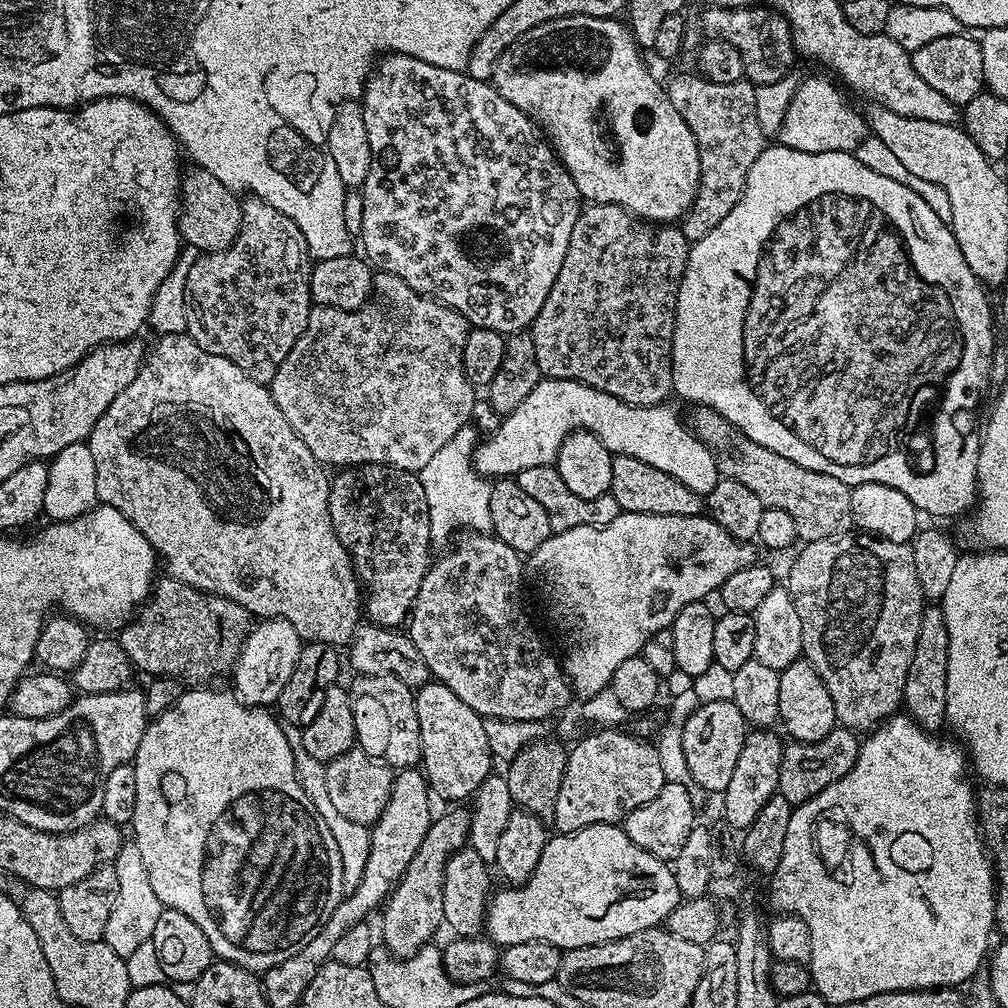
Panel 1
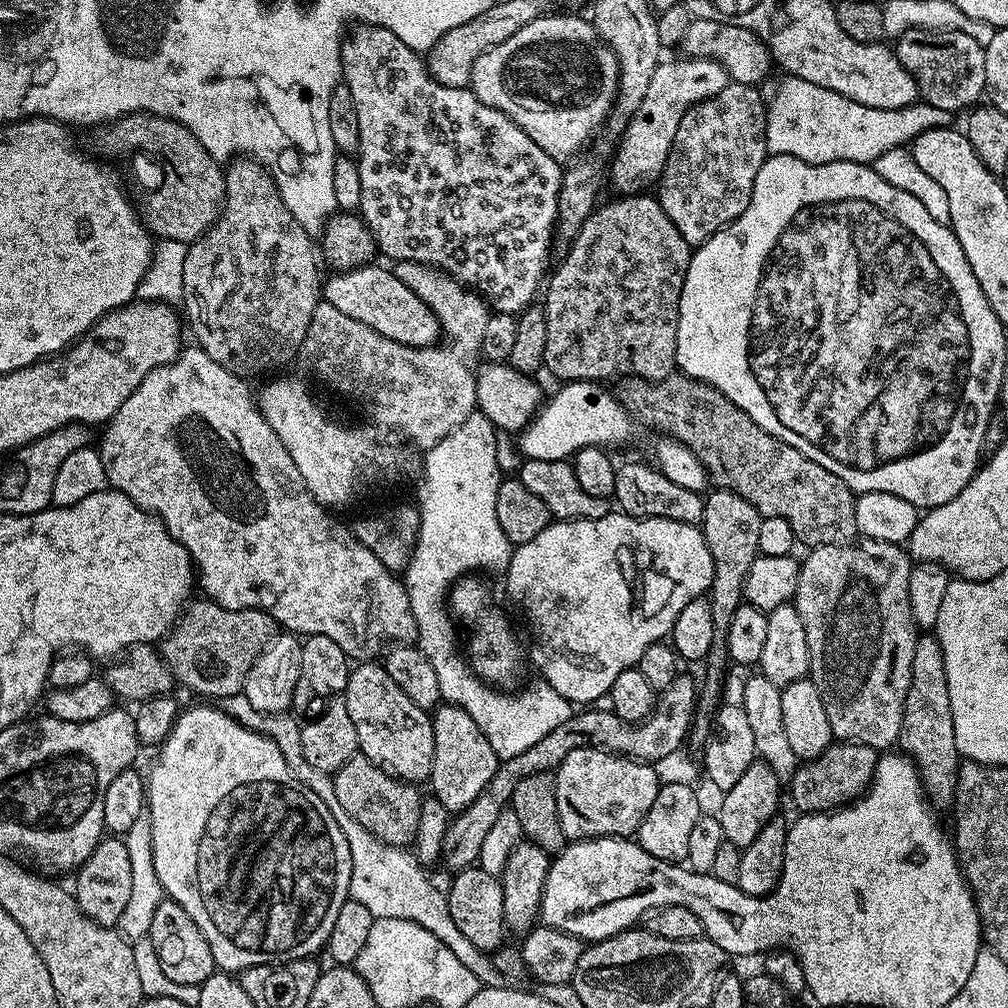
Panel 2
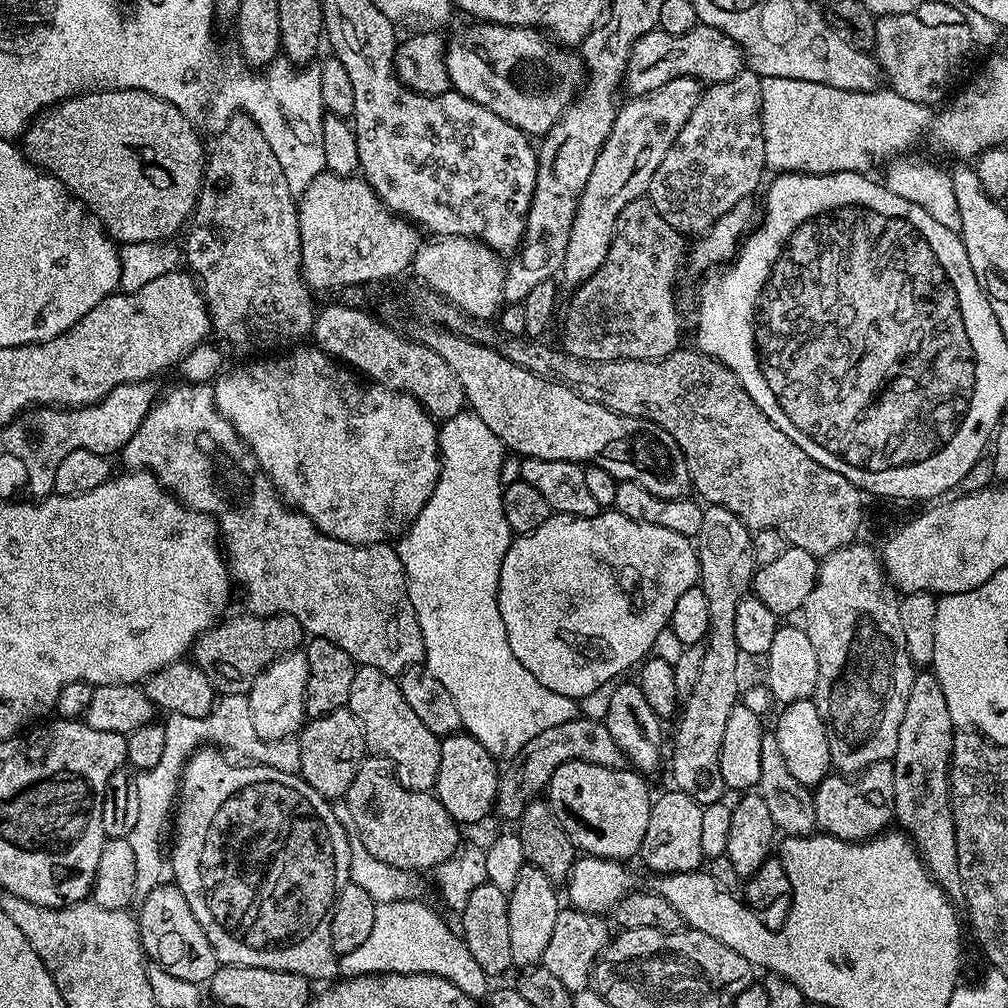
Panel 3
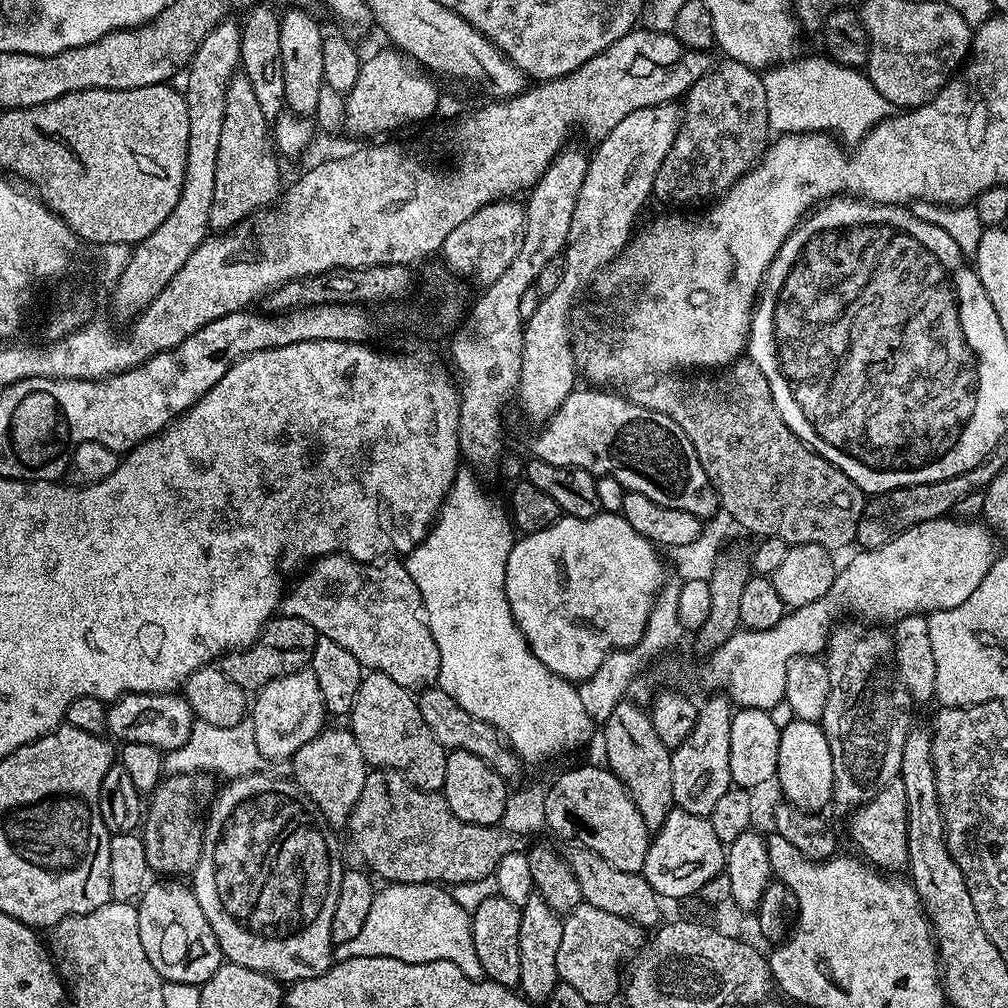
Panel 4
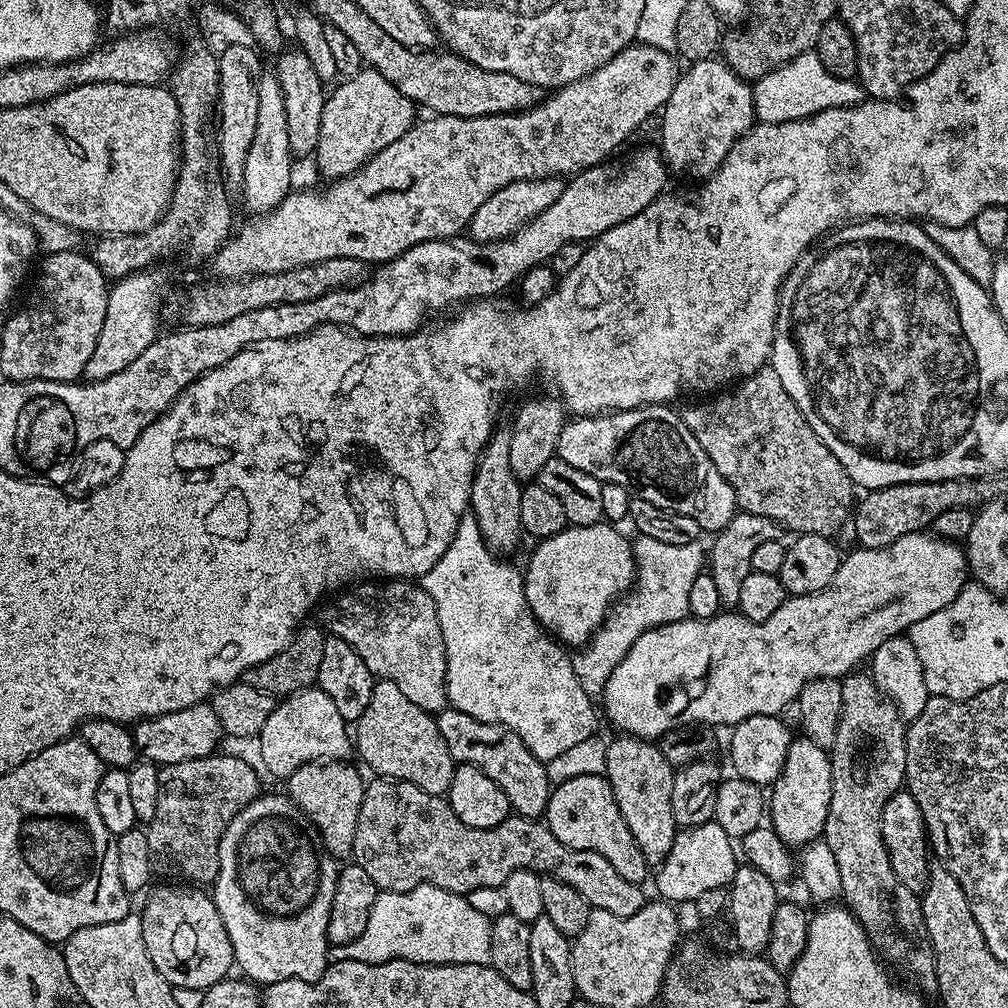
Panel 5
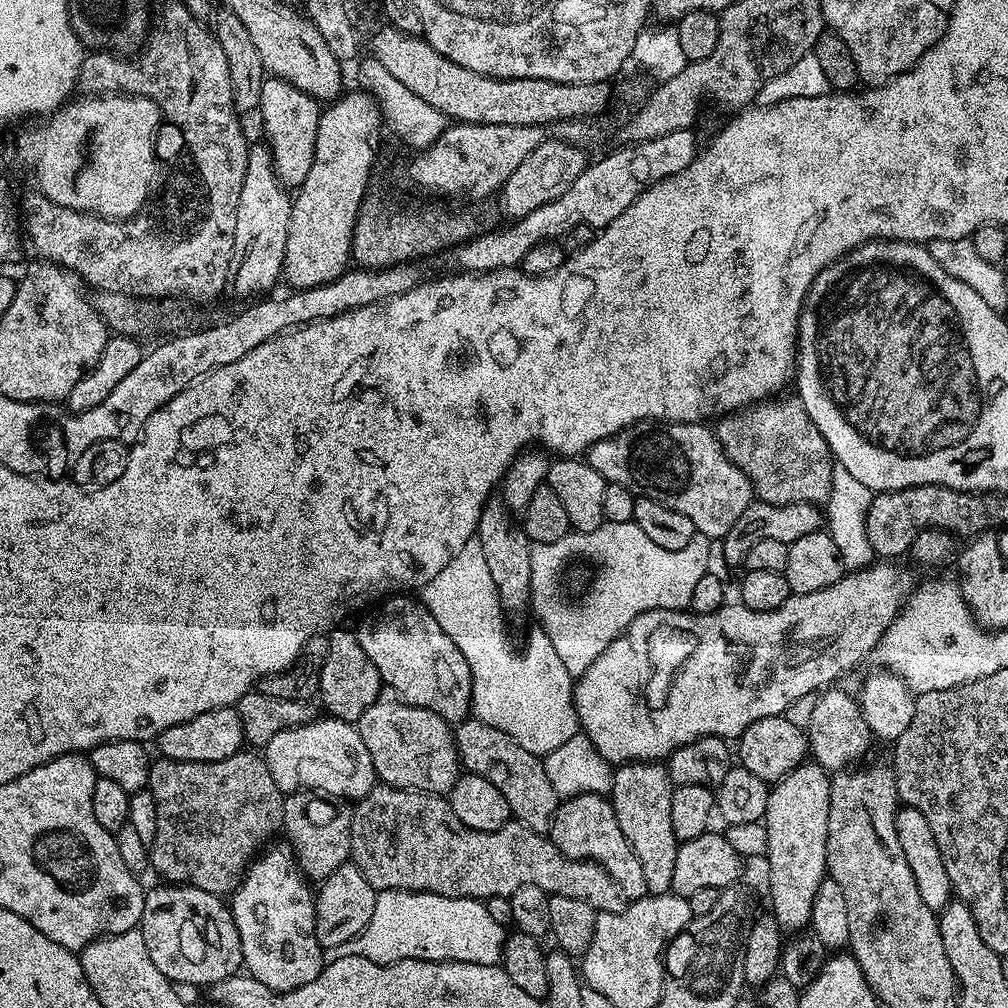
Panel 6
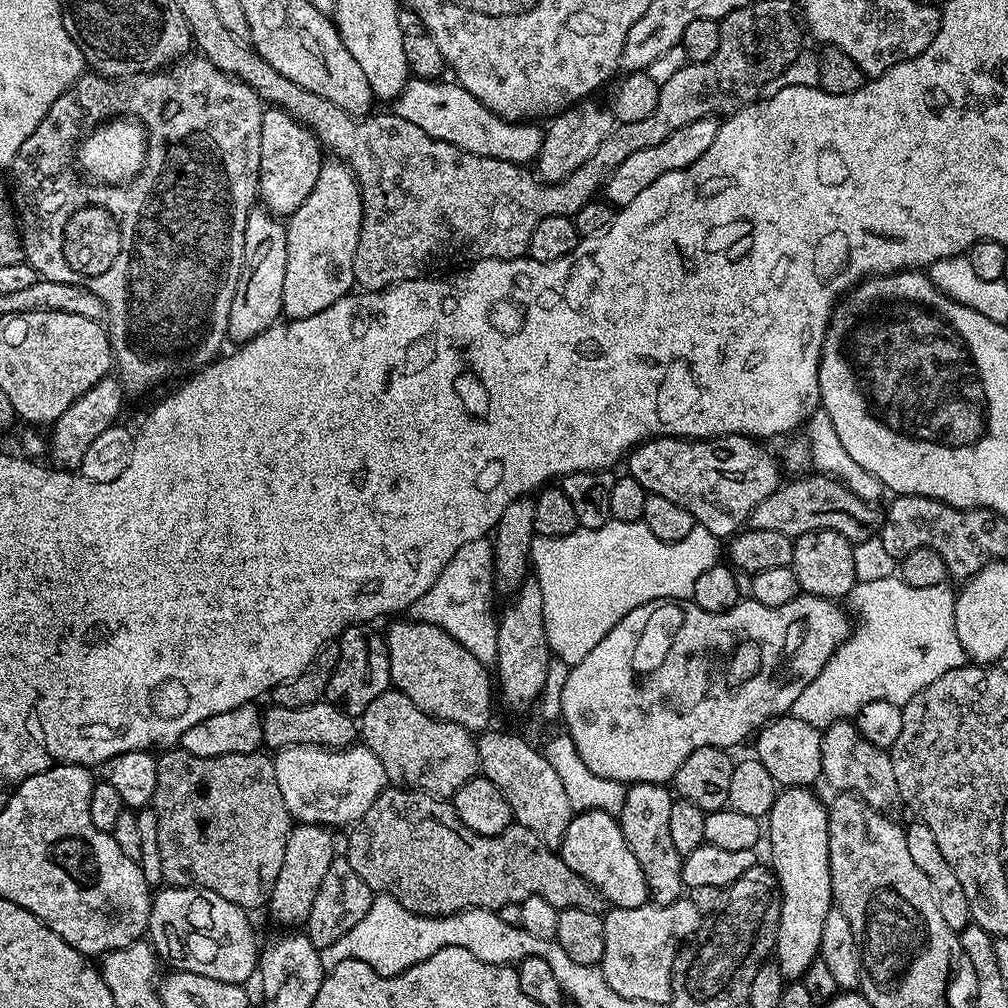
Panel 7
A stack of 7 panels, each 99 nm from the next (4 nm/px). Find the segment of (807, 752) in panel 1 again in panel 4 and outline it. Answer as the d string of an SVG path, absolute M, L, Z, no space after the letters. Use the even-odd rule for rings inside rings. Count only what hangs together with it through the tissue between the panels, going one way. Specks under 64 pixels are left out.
M899 778L888 781L884 787L879 788L867 802L860 805L849 816L852 817L848 820L848 836L856 843L857 850L855 849L855 851L867 863L890 874L907 869L906 790L902 790L902 782Z

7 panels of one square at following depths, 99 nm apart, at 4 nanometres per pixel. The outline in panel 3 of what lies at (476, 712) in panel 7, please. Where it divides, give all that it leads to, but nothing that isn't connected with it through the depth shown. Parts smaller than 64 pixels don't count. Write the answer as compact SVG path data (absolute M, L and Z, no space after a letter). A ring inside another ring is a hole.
M180 382L177 388L172 388L168 393L161 395L152 409L142 418L142 426L134 430L134 438L126 442L126 446L120 449L119 459L124 459L125 469L128 470L150 470L152 475L184 505L185 508L193 512L202 512L206 516L211 516L216 522L219 539L222 541L223 551L226 553L226 563L230 569L230 575L240 588L244 591L244 604L249 613L254 616L293 616L298 618L298 622L304 627L305 633L309 637L321 636L334 646L342 646L346 654L356 661L360 666L374 666L382 670L387 676L399 677L400 673L407 668L415 668L425 663L424 648L422 640L422 631L418 626L418 618L415 617L414 606L410 602L408 593L408 583L404 567L400 561L395 547L391 543L382 544L347 544L341 540L335 540L333 536L326 536L323 532L316 529L316 523L309 516L303 516L299 510L293 510L282 499L279 492L276 491L270 477L260 468L258 458L252 453L251 447L234 430L232 423L225 418L218 410L216 405L216 394L211 383L194 384L191 382Z

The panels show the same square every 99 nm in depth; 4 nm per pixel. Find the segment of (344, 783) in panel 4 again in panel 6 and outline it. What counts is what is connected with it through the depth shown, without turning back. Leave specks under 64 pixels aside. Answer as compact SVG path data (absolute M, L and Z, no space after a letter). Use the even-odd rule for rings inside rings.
M297 790L285 795L282 832L288 835L286 840L296 857L296 863L309 881L322 881L330 874L334 874L338 866L349 863L352 854L352 813L353 809L347 803L325 798L312 790Z

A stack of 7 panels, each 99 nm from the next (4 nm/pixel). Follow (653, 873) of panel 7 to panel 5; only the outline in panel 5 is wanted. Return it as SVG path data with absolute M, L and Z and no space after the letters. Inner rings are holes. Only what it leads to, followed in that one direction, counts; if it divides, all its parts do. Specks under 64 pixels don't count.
M616 734L613 737L613 740L607 741L603 775L607 776L614 790L614 802L618 802L618 810L622 810L626 826L630 826L630 834L634 834L634 842L638 842L642 858L646 858L650 866L658 866L666 854L670 854L670 846L674 846L678 831L674 810L670 806L670 794L674 794L675 771L653 741L642 740L636 734Z

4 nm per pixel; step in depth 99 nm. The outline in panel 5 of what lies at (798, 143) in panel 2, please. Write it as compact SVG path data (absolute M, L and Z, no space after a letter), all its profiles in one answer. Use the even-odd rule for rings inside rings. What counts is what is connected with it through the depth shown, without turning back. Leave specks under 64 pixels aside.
M815 50L798 54L798 58L770 70L770 74L752 84L754 110L761 124L794 122L822 110L848 108L852 104L859 104L865 96L864 89L856 80L834 78L834 74L822 66L822 58L818 58Z

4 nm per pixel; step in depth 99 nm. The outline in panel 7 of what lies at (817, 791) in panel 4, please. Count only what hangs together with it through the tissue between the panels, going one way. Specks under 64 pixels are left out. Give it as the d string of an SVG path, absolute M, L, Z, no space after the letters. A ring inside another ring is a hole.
M808 786L777 791L776 801L766 817L766 844L768 840L768 848L772 851L770 868L775 872L776 884L780 888L780 921L776 927L774 962L788 982L803 978L808 967L818 959L822 942L822 922L826 922L826 914L834 907L830 878L828 810L825 801L820 801L812 791Z

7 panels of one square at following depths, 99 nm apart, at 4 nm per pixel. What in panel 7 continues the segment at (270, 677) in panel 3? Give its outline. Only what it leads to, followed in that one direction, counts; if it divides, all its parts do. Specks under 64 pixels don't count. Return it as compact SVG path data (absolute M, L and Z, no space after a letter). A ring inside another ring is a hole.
M360 742L346 748L337 748L335 750L319 748L317 744L289 744L288 747L279 749L279 751L275 753L273 764L274 773L278 778L278 787L282 792L282 799L286 804L286 810L289 811L291 819L302 824L323 824L332 830L337 830L336 828L342 827L343 824L345 824L345 826L355 824L356 821L362 818L362 814L366 814L366 810L370 810L370 806L374 806L374 802L390 784L386 770L382 770L382 762L378 762L376 755L374 755L369 748L365 748L363 743Z

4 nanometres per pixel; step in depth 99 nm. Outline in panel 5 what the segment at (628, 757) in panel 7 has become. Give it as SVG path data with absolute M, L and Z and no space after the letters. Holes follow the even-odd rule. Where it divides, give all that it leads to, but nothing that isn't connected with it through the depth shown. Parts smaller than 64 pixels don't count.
M931 531L911 532L898 542L890 542L890 546L881 548L857 547L841 559L838 566L838 574L830 578L830 586L818 590L814 594L802 594L801 596L788 596L766 622L750 622L744 618L739 610L722 610L714 614L712 620L679 620L678 622L662 622L657 628L646 630L638 638L634 638L634 644L626 650L624 657L617 659L617 668L610 672L608 684L602 688L598 697L598 712L601 717L608 716L612 724L616 724L615 731L620 734L638 734L642 740L655 741L658 734L669 732L673 726L682 724L695 724L697 726L717 726L716 724L728 724L735 726L751 716L780 716L784 709L795 705L800 698L800 692L804 685L818 678L843 678L853 671L857 666L867 661L890 638L907 633L922 618L930 618L930 614L938 614L963 590L969 579L968 558L965 549L959 543L951 540L943 540L941 536L932 535Z

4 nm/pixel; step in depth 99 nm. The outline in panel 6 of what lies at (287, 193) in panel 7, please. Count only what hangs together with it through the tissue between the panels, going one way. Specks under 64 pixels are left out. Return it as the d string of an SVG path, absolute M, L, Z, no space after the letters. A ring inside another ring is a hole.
M268 76L262 82L258 115L264 123L263 139L272 152L276 177L289 190L299 189L306 174L310 174L321 111L321 101L282 78Z

